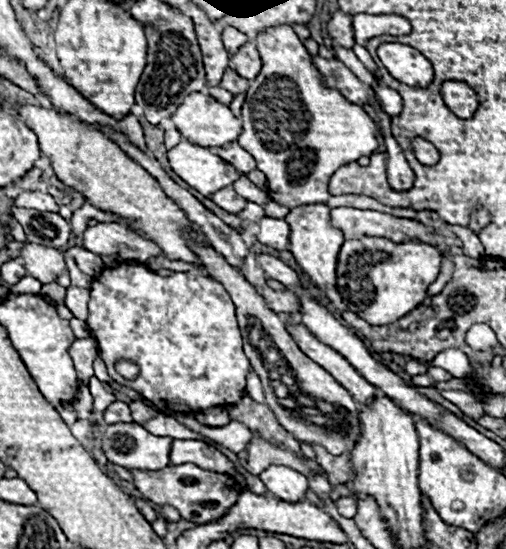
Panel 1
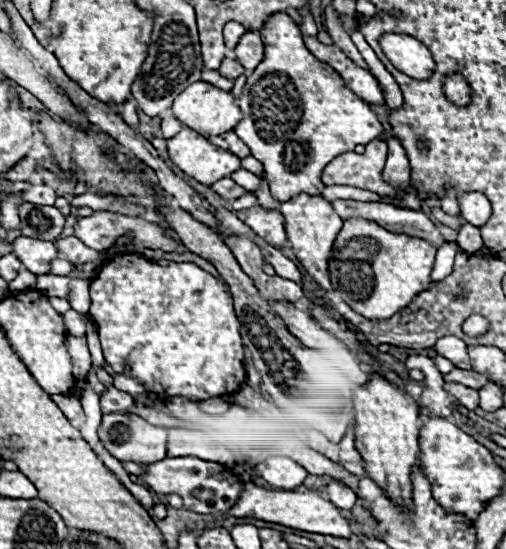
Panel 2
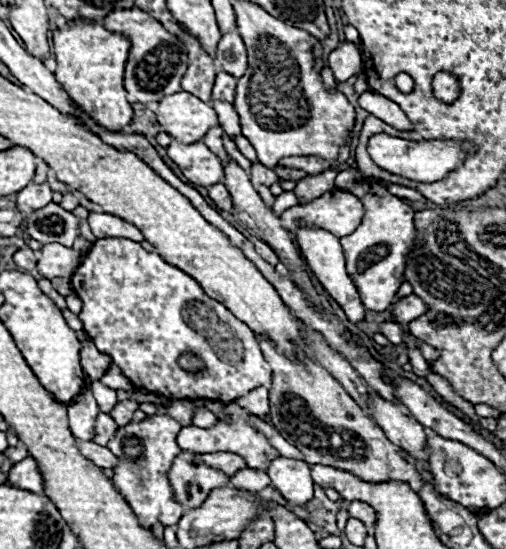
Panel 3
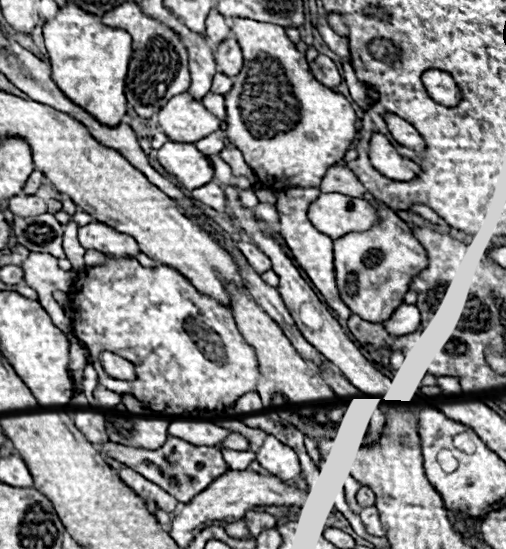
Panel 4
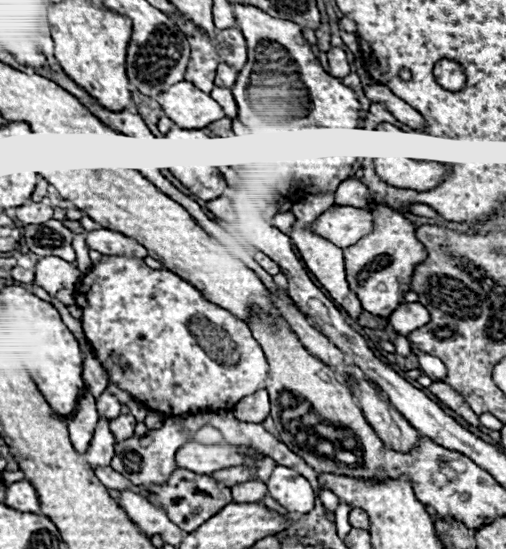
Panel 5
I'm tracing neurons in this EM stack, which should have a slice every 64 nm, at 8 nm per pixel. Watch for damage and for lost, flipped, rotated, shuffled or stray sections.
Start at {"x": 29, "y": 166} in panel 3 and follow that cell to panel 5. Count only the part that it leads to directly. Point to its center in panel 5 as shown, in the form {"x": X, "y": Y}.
{"x": 11, "y": 184}

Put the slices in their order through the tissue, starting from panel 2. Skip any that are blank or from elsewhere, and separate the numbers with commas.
2, 1, 4, 5, 3

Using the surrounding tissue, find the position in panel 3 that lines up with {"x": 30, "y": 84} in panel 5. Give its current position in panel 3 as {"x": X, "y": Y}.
{"x": 31, "y": 102}

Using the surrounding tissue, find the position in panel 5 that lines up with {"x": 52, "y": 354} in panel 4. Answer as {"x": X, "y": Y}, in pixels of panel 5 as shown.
{"x": 62, "y": 350}

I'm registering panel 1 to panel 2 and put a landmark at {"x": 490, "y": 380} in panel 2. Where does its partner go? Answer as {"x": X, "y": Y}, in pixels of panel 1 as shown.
{"x": 491, "y": 391}

